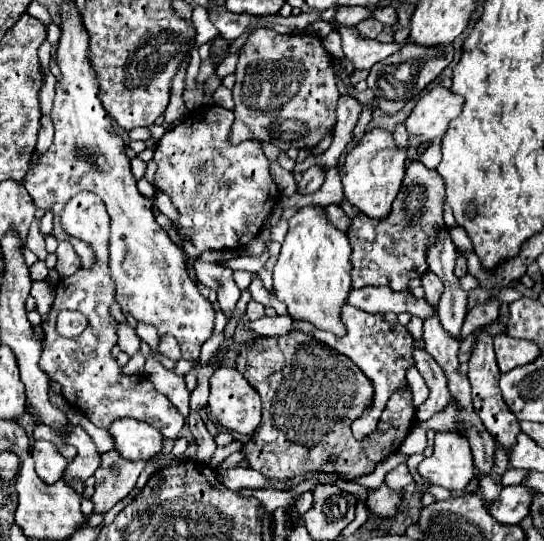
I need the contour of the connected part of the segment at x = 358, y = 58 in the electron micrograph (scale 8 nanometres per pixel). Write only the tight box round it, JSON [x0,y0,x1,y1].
[336,25,402,69]

